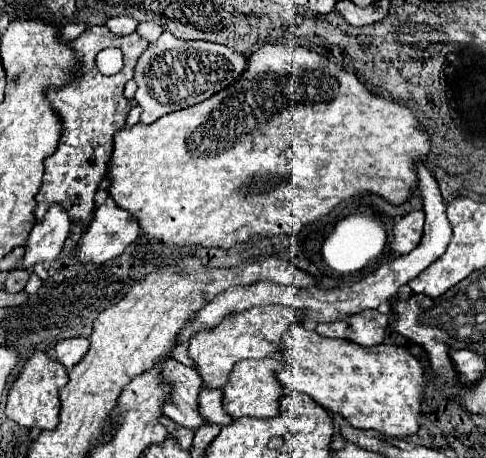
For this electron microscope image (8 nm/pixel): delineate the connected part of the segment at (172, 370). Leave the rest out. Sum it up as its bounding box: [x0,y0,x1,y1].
[161,358,205,428]

